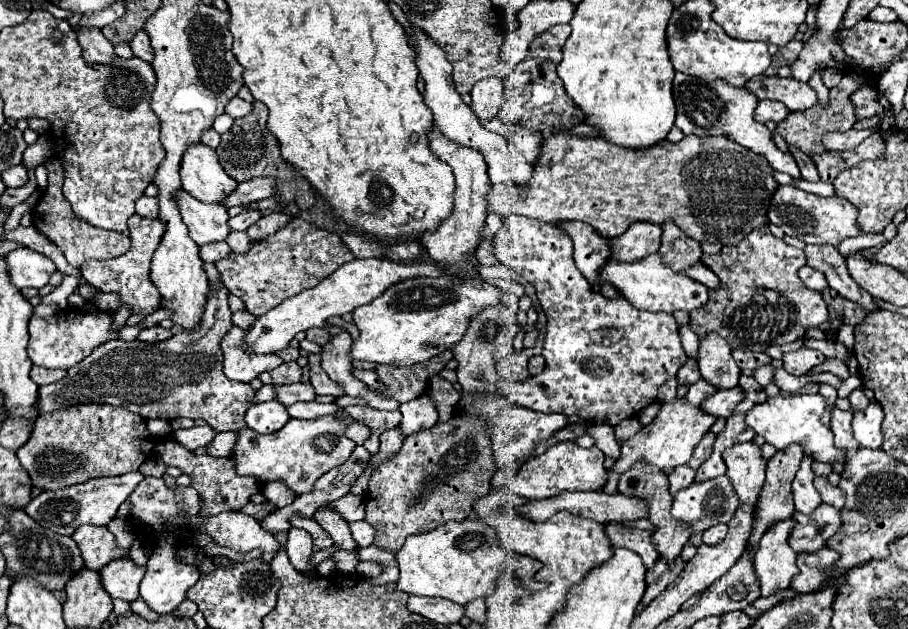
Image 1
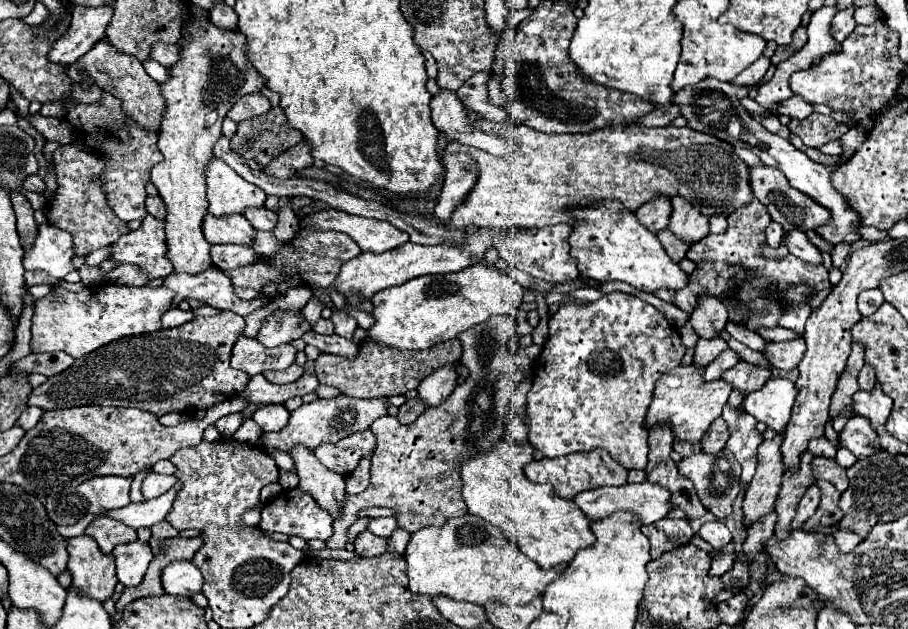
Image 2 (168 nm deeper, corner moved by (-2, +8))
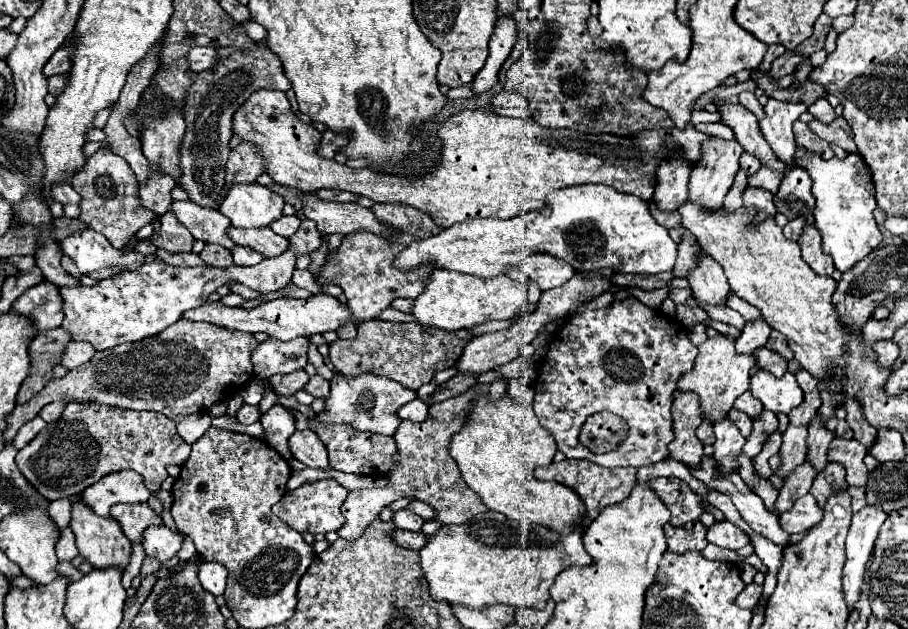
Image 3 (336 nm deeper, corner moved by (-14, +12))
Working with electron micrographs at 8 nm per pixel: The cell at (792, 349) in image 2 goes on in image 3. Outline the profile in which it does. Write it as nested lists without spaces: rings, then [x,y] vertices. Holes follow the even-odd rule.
[[[771,330],[771,336],[769,336],[769,342],[767,342],[767,348],[779,352],[779,354],[785,356],[787,360],[793,360],[793,352],[791,352],[791,348],[789,348],[789,344],[787,344],[787,338],[785,338],[781,332],[777,332],[777,330]]]

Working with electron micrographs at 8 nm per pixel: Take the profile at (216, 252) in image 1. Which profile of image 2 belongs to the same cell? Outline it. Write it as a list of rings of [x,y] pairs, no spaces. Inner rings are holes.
[[[215,244],[211,246],[211,260],[221,270],[239,268],[245,264],[255,264],[259,256],[243,244]]]

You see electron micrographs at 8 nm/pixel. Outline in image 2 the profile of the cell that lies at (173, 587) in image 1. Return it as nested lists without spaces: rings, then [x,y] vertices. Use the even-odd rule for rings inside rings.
[[[175,560],[163,568],[161,584],[165,594],[171,596],[193,596],[201,592],[203,578],[199,568],[191,560]]]

